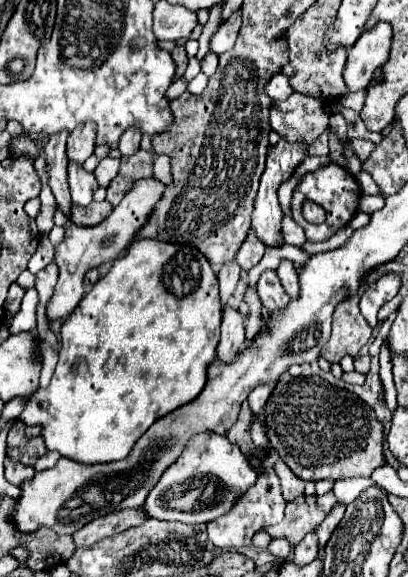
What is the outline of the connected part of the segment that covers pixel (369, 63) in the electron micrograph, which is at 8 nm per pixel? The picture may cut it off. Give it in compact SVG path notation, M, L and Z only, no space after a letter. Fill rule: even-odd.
M376 23L376 27L366 29L348 49L348 63L344 69L348 91L354 93L368 87L374 69L388 61L388 43L392 43L392 27L388 27L388 23Z

